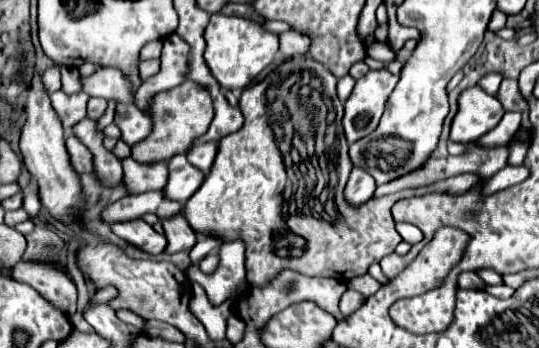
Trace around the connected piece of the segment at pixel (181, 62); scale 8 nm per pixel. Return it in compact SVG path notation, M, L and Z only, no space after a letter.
M172 34L164 40L164 50L162 50L162 66L160 72L148 80L144 80L144 84L138 88L136 92L136 104L140 110L146 112L148 104L150 104L150 96L154 96L156 92L174 88L176 84L180 84L188 72L188 60L184 60L184 56L188 56L188 44L184 44L184 40L180 40L180 36Z

